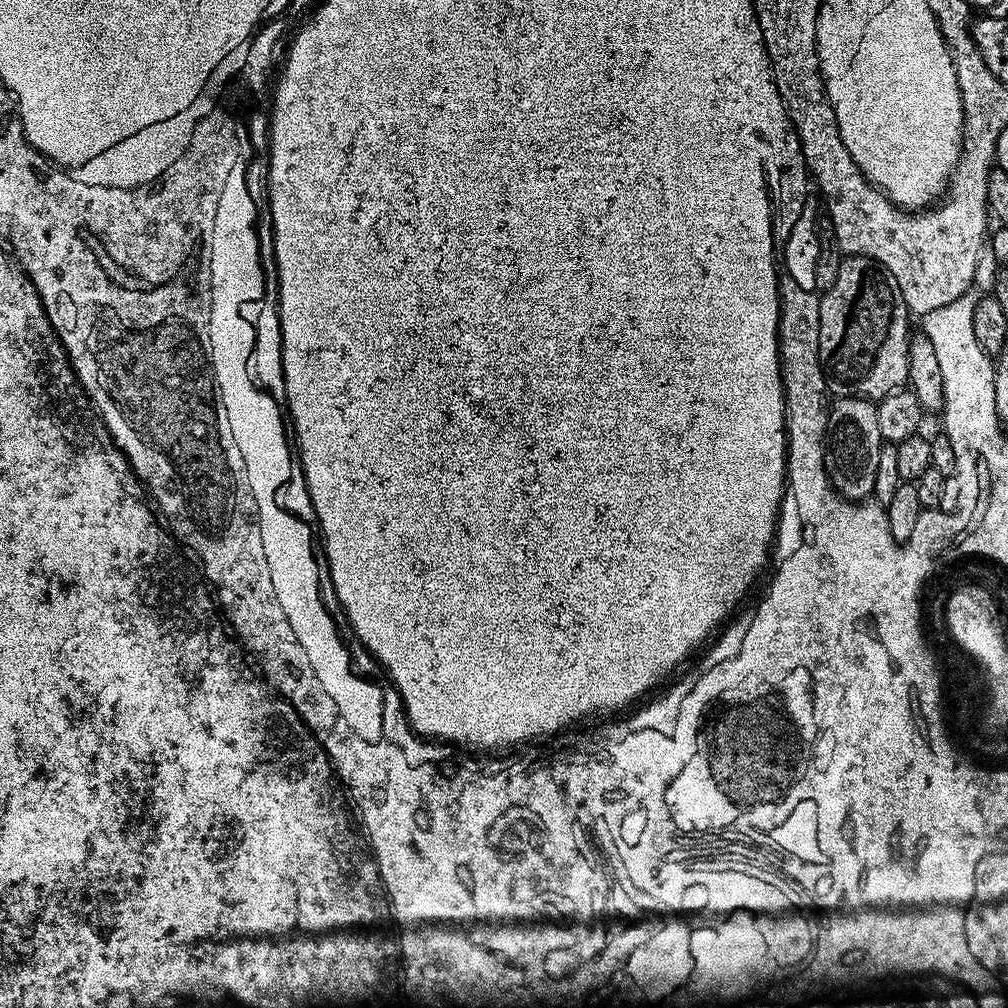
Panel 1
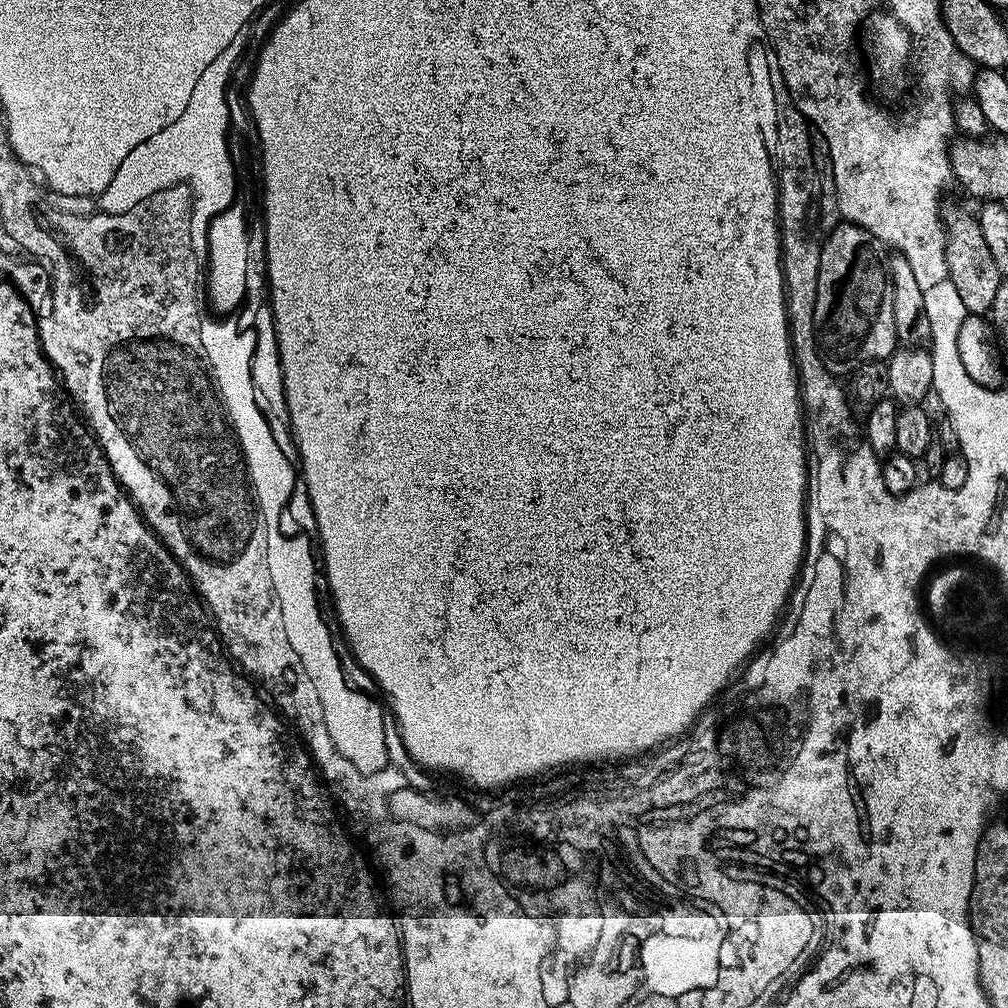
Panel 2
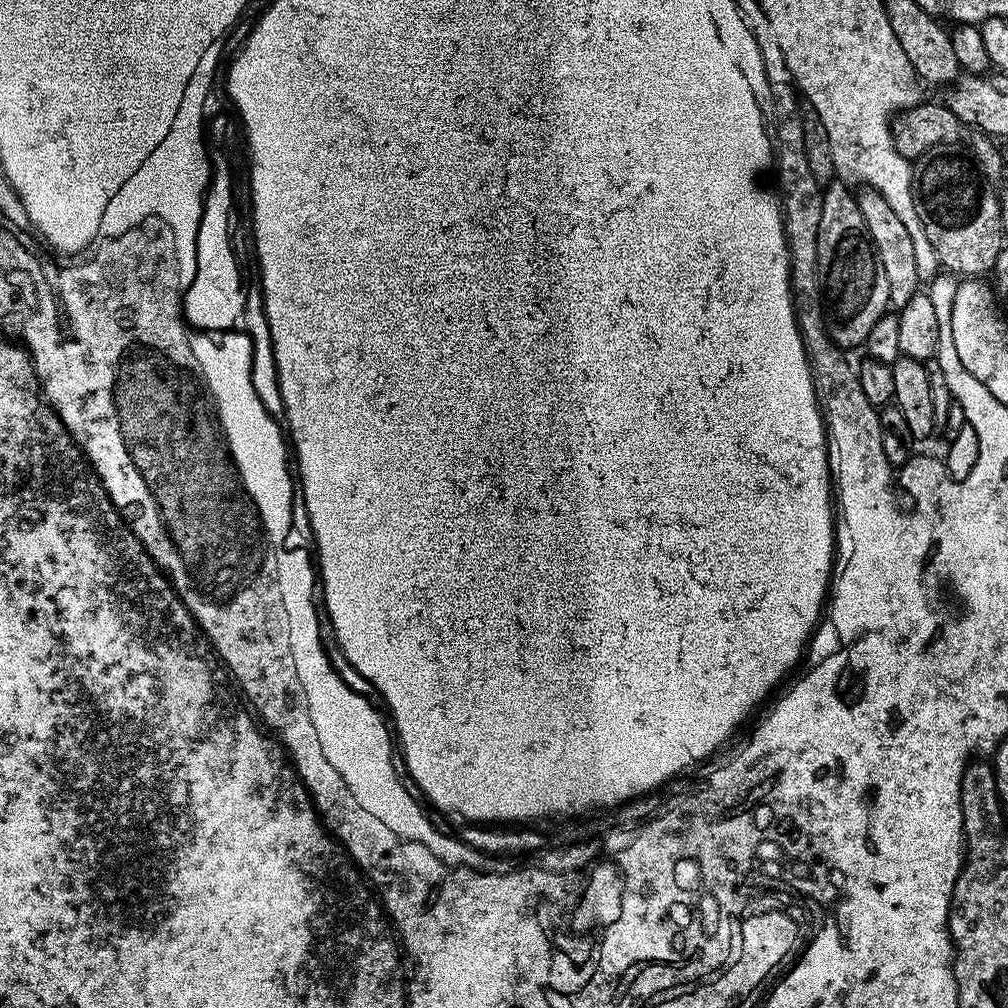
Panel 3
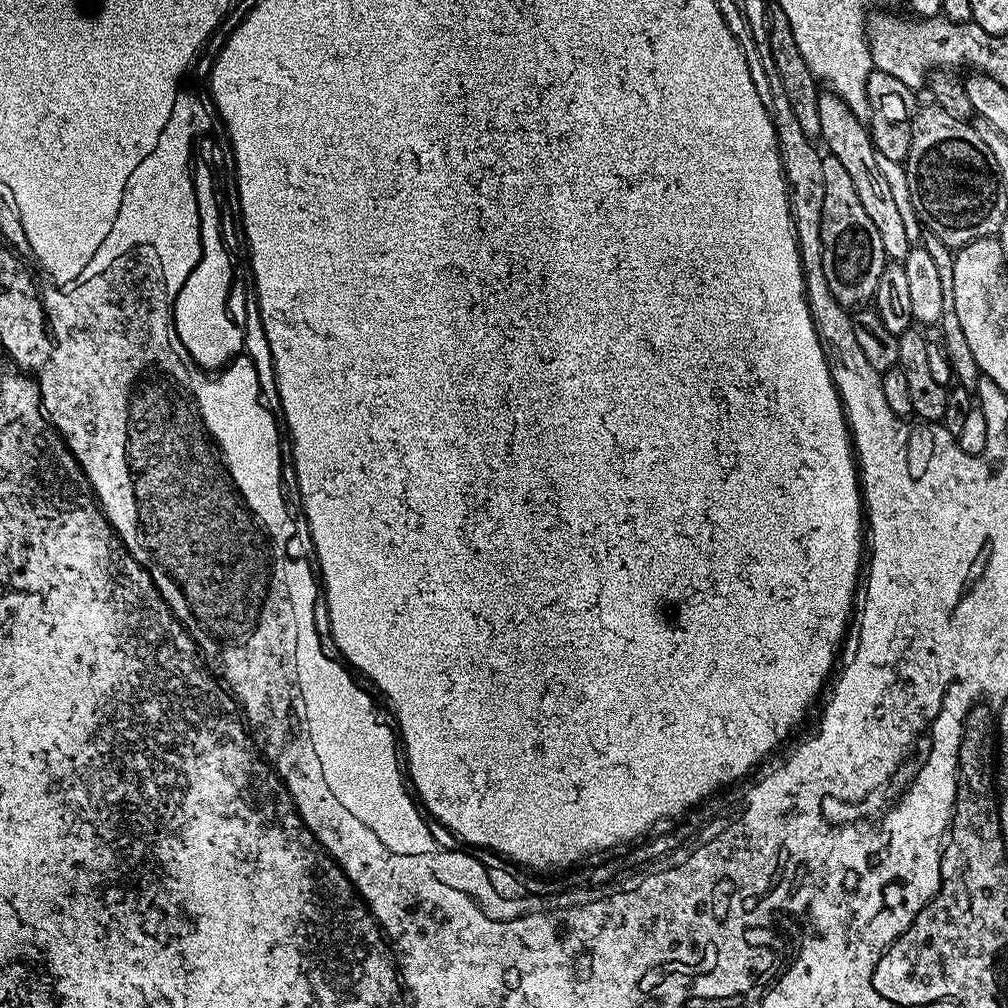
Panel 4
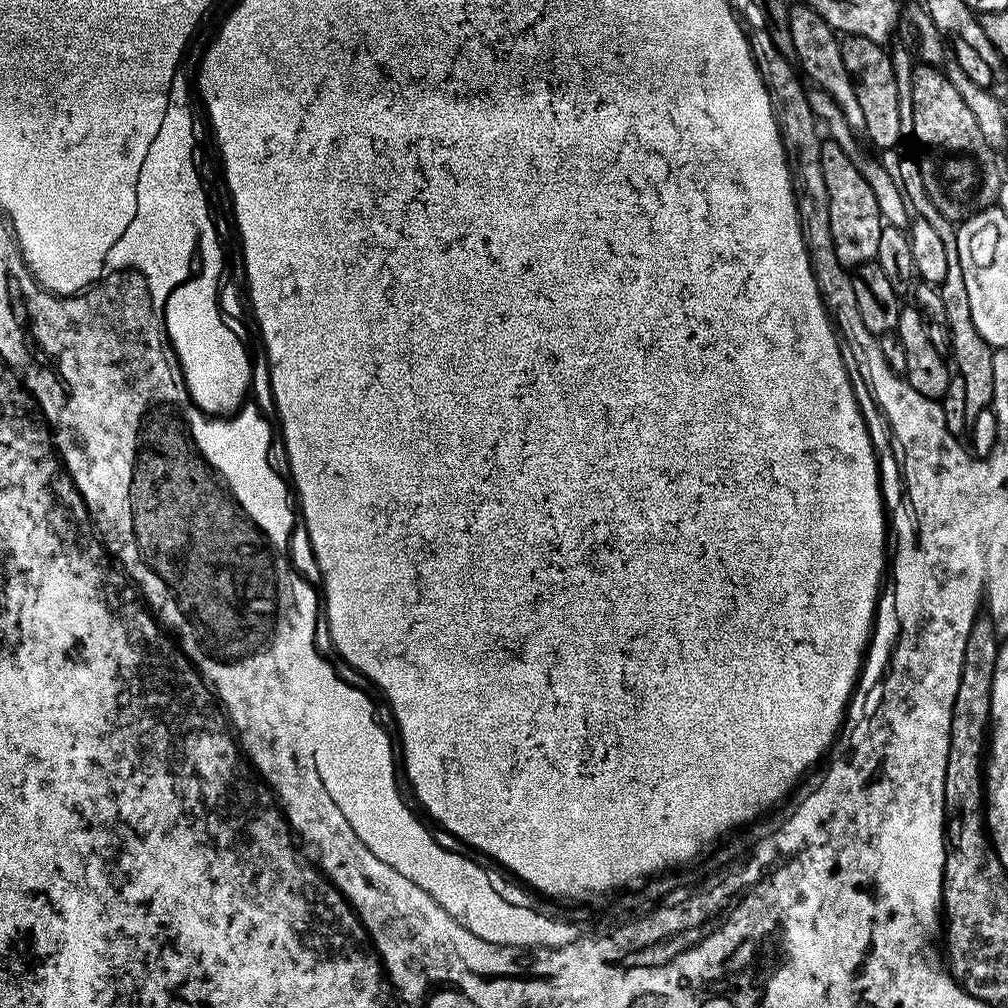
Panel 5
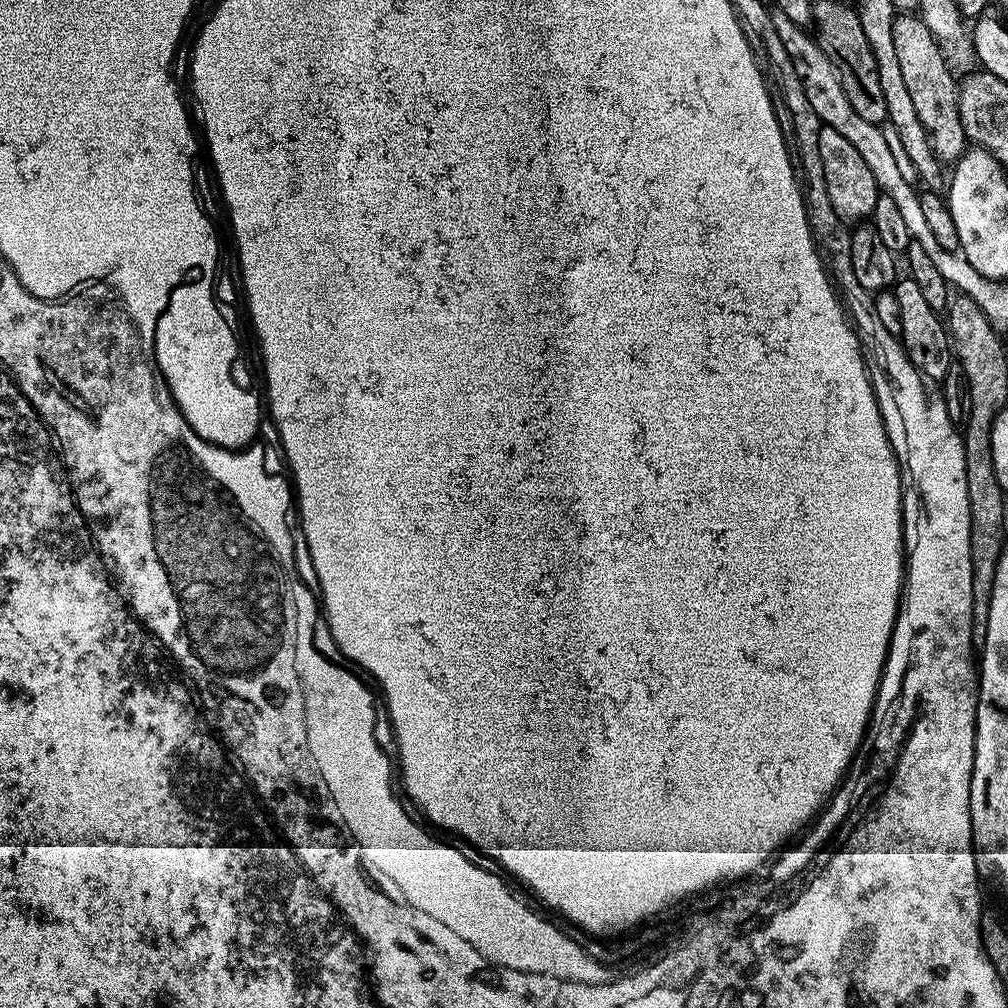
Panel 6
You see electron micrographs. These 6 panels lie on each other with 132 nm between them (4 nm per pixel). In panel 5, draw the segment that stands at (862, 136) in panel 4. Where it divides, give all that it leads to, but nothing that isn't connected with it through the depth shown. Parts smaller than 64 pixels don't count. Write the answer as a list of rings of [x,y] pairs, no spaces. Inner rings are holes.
[[[807,4],[792,7],[786,18],[786,25],[790,28],[794,56],[799,69],[802,72],[804,70],[817,89],[822,89],[837,102],[837,106],[840,107],[852,130],[858,134],[863,133],[865,119],[862,106],[858,103],[849,72],[842,62],[841,43],[837,33],[821,18],[820,14]]]

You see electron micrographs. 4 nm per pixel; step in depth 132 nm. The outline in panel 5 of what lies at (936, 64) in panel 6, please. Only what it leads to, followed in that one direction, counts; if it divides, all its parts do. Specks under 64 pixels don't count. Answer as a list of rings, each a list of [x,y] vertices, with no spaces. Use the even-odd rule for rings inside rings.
[[[920,66],[913,74],[913,137],[918,145],[918,159],[925,183],[926,194],[932,199],[934,206],[953,222],[963,222],[984,208],[996,204],[996,195],[1000,189],[1002,173],[996,161],[997,153],[986,142],[982,130],[978,130],[978,122],[966,102],[962,102],[962,94],[954,90],[954,82],[939,67]]]

